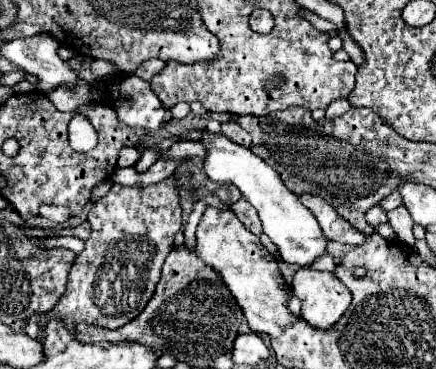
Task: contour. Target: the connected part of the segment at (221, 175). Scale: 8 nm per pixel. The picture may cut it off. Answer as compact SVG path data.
M207 129L201 131L201 139L197 139L207 155L205 155L205 169L207 175L217 183L235 185L241 195L257 209L259 219L263 223L263 233L277 245L279 255L297 267L311 267L313 261L327 253L329 239L321 231L319 223L315 221L313 213L299 203L299 197L291 193L273 167L269 167L261 157L257 157L249 147L233 143L225 135L215 135Z

